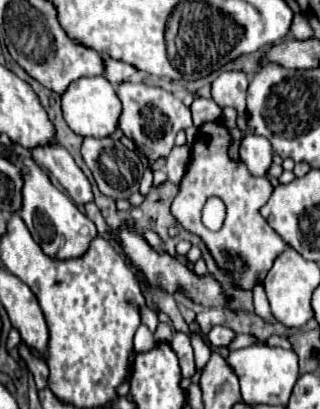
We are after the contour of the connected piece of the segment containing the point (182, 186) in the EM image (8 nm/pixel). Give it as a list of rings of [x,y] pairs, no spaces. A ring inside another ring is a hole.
[[[221,121],[205,123],[203,127],[199,127],[193,143],[193,159],[179,183],[179,195],[171,205],[171,213],[187,231],[199,235],[205,241],[217,263],[233,271],[241,287],[251,289],[257,279],[263,281],[277,255],[283,253],[285,241],[269,227],[269,223],[259,213],[259,209],[271,197],[273,185],[267,177],[249,175],[247,167],[241,161],[231,161],[227,157],[229,143],[229,131]],[[211,193],[219,195],[227,205],[227,219],[219,231],[209,231],[201,221],[201,209]]]

